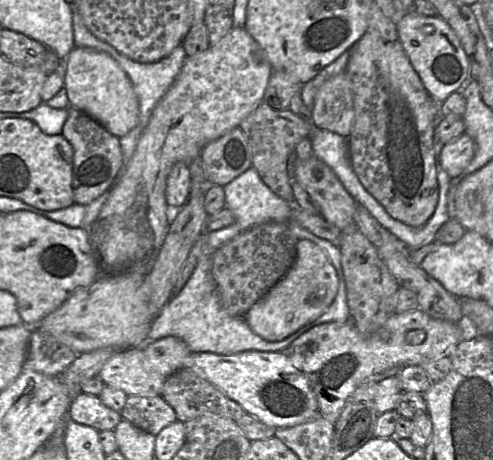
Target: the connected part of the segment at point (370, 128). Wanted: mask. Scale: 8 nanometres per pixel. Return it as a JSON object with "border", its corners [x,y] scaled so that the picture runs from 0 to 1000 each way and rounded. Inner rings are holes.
{"border":[[[757,4],[736,76],[708,102],[700,159],[714,183],[718,261],[706,296],[714,365],[738,409],[799,476],[848,493],[876,470],[888,433],[880,280],[888,226],[862,193],[811,91],[803,54]]]}

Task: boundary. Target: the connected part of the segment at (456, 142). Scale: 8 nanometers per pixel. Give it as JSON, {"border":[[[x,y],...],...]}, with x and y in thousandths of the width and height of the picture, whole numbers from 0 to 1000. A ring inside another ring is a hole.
{"border":[[[941,287],[897,315],[890,335],[892,359],[913,387],[921,387],[951,359],[961,335],[963,309]]]}

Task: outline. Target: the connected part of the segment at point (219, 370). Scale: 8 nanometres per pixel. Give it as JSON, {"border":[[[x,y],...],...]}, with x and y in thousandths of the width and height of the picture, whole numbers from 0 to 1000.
{"border":[[[495,763],[467,772],[385,767],[369,800],[381,800],[424,828],[540,924],[558,930],[594,928],[651,904],[627,828],[574,765]]]}

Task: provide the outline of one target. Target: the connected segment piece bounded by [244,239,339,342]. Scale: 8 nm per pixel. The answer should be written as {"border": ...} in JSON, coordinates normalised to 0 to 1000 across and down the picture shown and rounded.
{"border":[[[625,520],[600,528],[600,557],[582,593],[499,678],[507,715],[542,741],[568,741],[641,696],[671,663],[686,630],[686,598],[659,546]]]}

